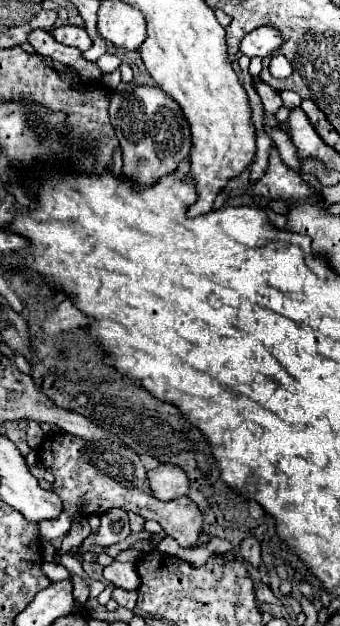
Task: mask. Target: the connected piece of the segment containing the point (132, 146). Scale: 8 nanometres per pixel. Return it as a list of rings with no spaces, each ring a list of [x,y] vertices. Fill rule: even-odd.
[[[138,84],[122,94],[118,90],[112,90],[108,114],[124,152],[122,172],[132,178],[138,188],[150,186],[158,178],[174,172],[178,164],[190,154],[192,142],[188,120],[184,118],[178,102],[174,102],[158,86]]]

